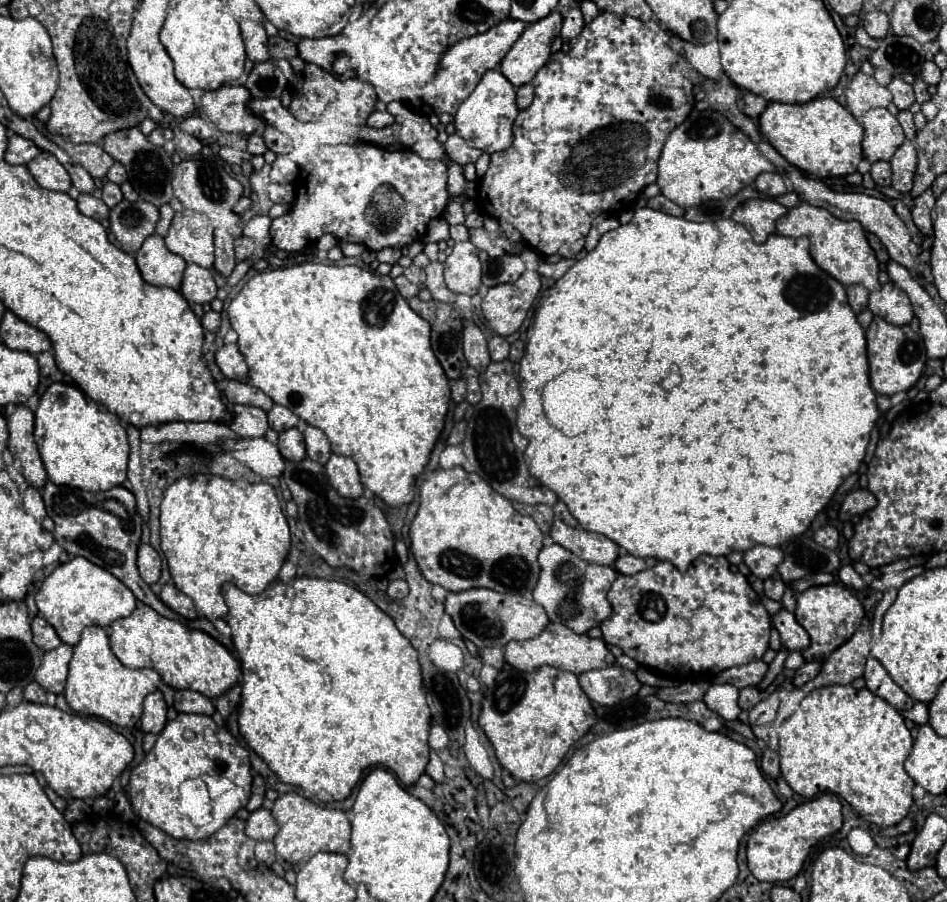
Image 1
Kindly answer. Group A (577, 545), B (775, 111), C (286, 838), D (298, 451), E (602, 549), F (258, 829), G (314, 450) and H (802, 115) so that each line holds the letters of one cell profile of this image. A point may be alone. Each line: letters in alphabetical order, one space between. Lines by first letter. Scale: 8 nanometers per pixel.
A E
B H
C
D
F
G

